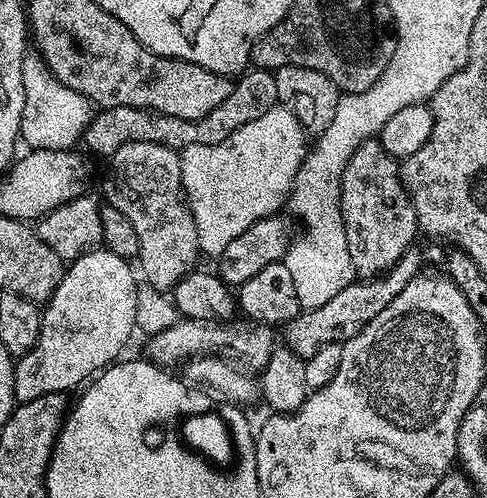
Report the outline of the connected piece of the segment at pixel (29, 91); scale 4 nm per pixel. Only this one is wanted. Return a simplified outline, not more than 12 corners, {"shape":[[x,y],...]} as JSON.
{"shape":[[22,59],[21,141],[68,150],[85,135],[92,104]]}

